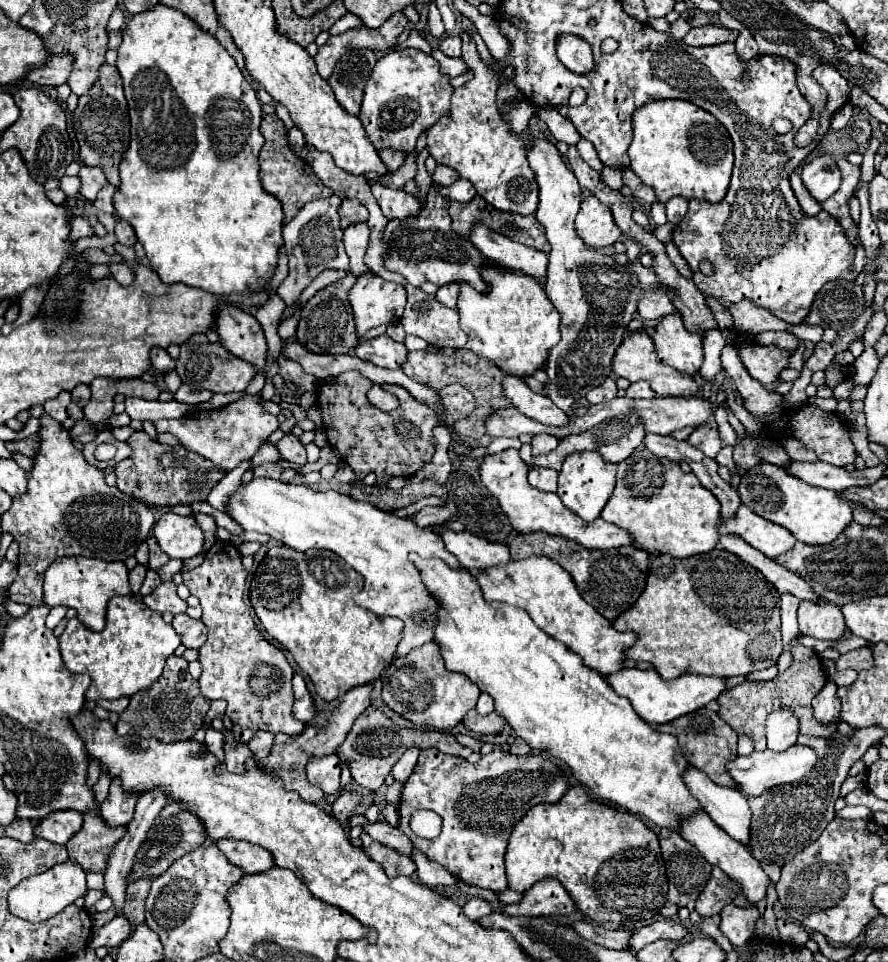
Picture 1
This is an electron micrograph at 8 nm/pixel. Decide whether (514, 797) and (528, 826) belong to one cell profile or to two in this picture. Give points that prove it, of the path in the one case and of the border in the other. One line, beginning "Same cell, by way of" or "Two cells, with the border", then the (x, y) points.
Two cells, with the border (508, 888), (504, 856), (508, 847), (508, 840), (516, 824), (533, 805), (538, 805), (539, 803), (557, 804), (569, 790), (569, 787)

